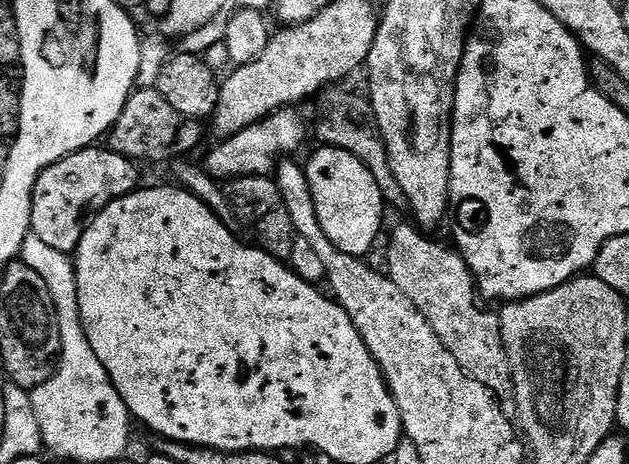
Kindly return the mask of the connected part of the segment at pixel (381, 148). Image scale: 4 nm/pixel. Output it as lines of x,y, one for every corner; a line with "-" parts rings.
328,89
323,92
324,112
320,115
320,124
315,124
314,135
320,138
319,142
325,147
337,147
362,161
366,169
378,181
378,189
382,189
382,197
389,208
407,208
406,193
402,193
398,180
394,177
394,169
390,169
390,161
386,153
386,145
380,136
380,130
376,119
372,115
371,102
363,94
351,95
348,91
336,91
340,89

